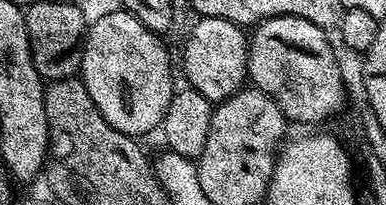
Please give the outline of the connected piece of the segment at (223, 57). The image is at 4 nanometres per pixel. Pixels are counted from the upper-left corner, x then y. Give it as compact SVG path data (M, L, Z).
M199 18L196 26L192 28L187 43L183 46L183 74L187 77L186 85L190 89L201 92L212 104L224 102L234 96L238 90L244 89L248 81L247 76L247 47L248 35L244 27L233 24L224 18Z

